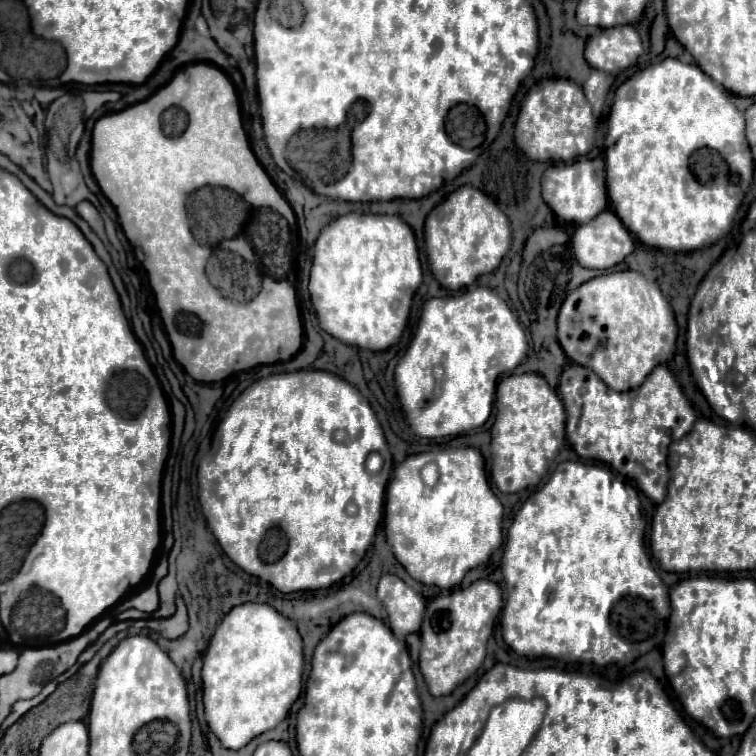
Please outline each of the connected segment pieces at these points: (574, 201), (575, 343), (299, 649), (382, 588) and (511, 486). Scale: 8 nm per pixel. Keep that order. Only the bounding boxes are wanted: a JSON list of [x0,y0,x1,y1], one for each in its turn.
[[541,160,607,225],[557,270,677,390],[203,604,303,750],[377,576,425,638],[491,372,565,492]]

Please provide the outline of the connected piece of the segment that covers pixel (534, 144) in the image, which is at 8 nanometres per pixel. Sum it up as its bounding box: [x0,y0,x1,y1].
[515,78,595,162]

